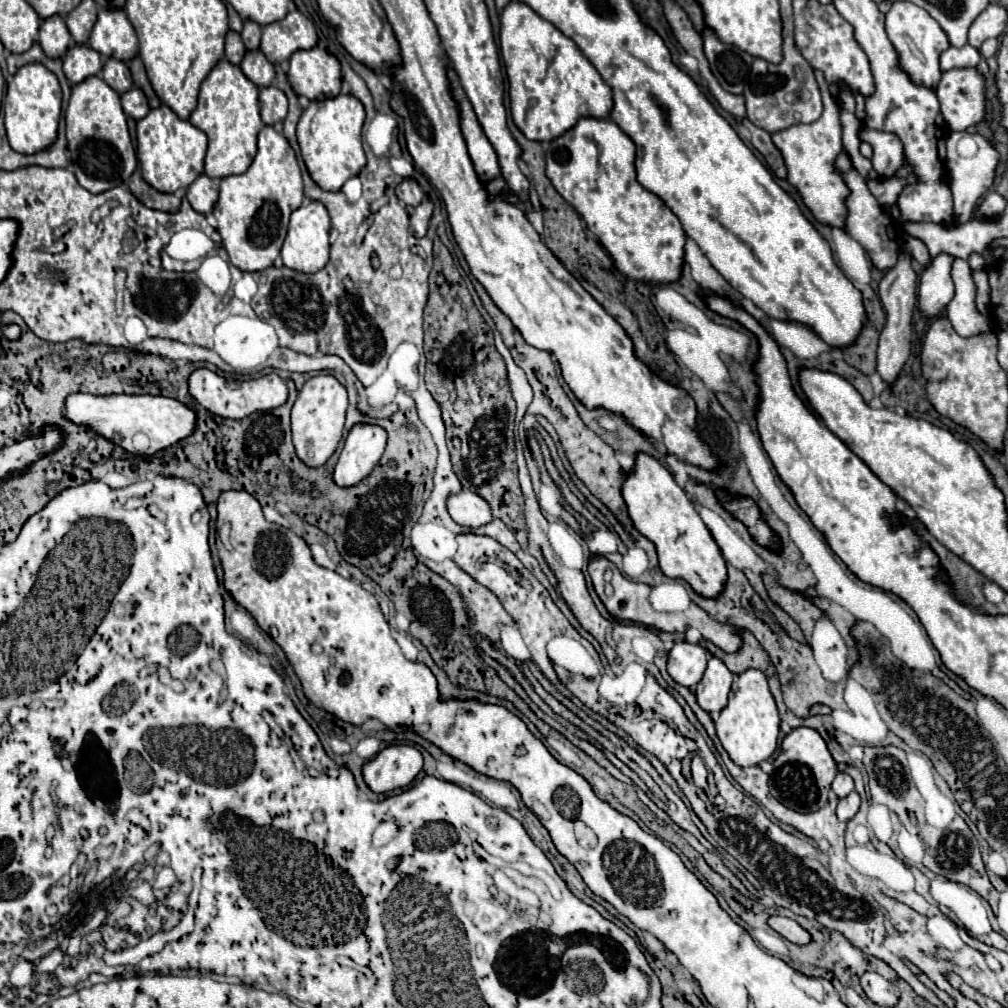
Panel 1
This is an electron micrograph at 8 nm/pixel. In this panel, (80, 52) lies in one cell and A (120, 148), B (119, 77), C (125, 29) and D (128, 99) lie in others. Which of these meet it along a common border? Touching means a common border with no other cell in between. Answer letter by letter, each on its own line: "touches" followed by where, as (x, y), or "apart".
A: touches (85, 78)
B: touches (102, 66)
C: touches (95, 50)
D: apart

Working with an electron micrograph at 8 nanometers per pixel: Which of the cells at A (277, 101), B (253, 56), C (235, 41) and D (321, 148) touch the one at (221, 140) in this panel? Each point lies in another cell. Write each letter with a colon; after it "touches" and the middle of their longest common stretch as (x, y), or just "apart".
A: touches (259, 107)
B: touches (247, 76)
C: touches (231, 61)
D: apart

